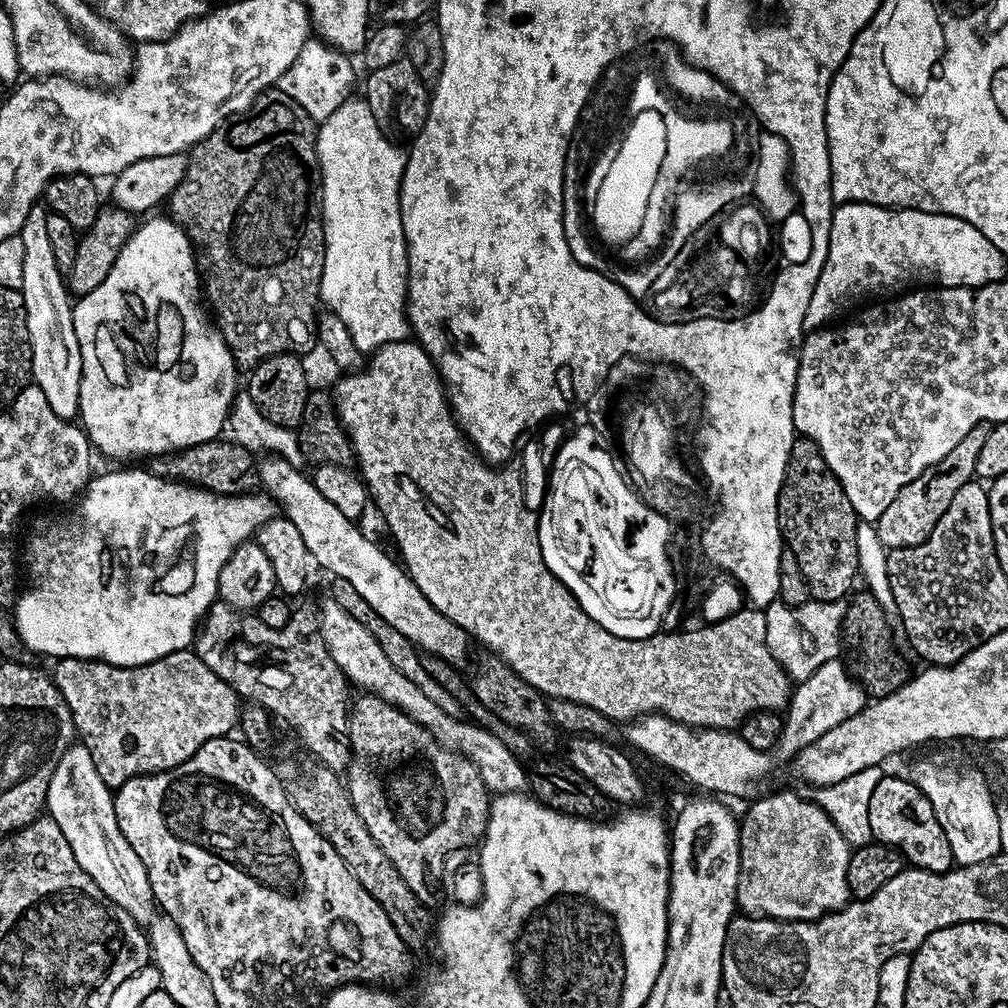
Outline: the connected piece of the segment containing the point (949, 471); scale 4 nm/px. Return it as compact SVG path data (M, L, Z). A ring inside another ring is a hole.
M986 423L974 426L974 430L970 430L970 434L966 434L966 438L962 438L962 442L958 442L958 446L954 446L954 450L950 450L942 462L922 470L914 482L898 490L898 498L894 498L894 502L882 510L882 518L874 521L876 533L885 549L918 546L930 535L934 526L938 526L938 518L946 514L950 502L954 502L954 494L958 494L958 490L962 490L962 486L969 484L976 476L978 453L991 429L992 425Z

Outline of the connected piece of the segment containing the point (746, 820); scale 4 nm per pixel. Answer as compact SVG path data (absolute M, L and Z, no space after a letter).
M776 792L773 796L761 795L753 799L748 813L740 820L740 873L738 874L738 894L736 895L737 909L746 916L768 916L772 920L819 920L820 917L837 912L850 902L848 890L848 863L853 854L846 838L839 832L838 826L814 801L804 796L795 796L792 792Z

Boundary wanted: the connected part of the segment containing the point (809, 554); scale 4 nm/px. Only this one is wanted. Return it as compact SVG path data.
M800 436L792 441L778 498L778 522L780 539L787 548L794 550L794 558L798 558L798 566L806 578L806 586L810 590L812 599L822 602L844 600L853 591L852 583L858 580L860 571L856 541L858 517L854 506L850 506L850 498L846 498L842 490L840 480L830 470L830 466L826 466L826 458L822 458L822 450L808 436Z

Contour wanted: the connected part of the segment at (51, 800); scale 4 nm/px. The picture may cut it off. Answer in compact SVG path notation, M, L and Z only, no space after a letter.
M73 743L59 759L48 783L47 798L47 815L58 822L58 830L62 830L66 842L70 842L70 850L74 850L74 858L78 858L78 866L94 878L102 894L127 910L140 925L147 925L154 916L148 871L142 858L134 852L134 846L122 834L116 817L113 789L107 779L94 770L94 758L90 758L90 750L84 743Z

